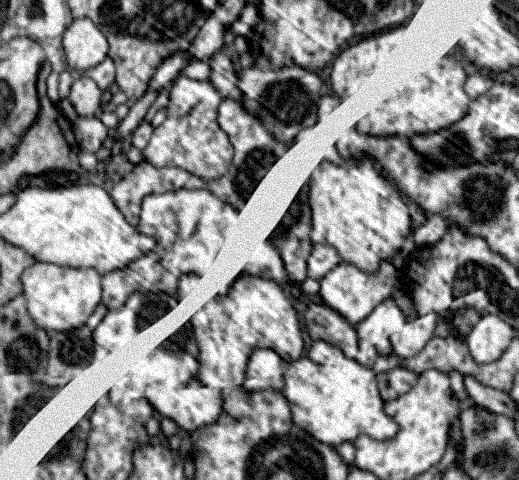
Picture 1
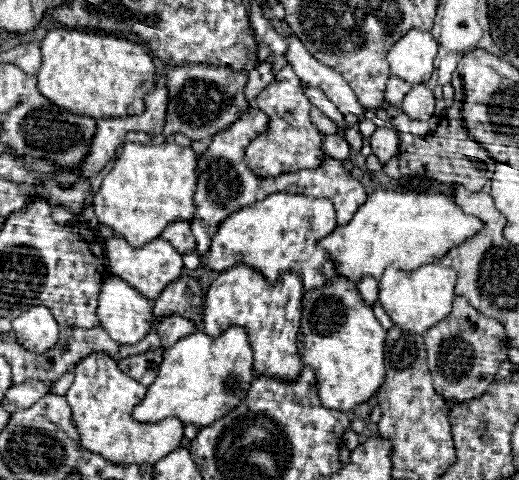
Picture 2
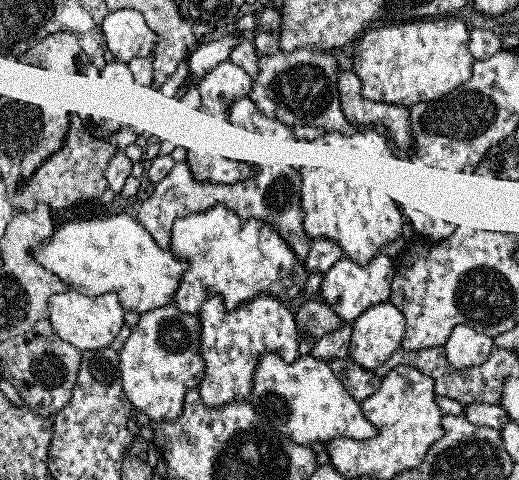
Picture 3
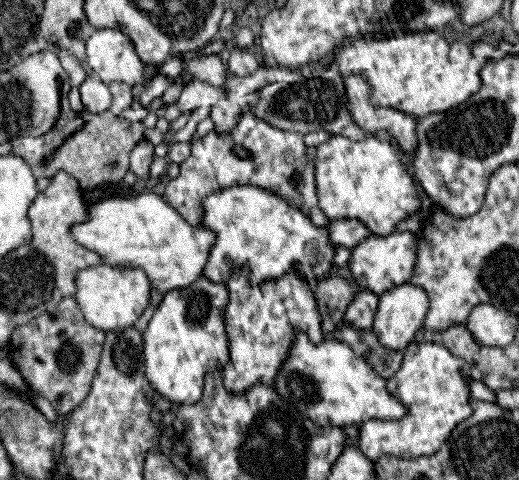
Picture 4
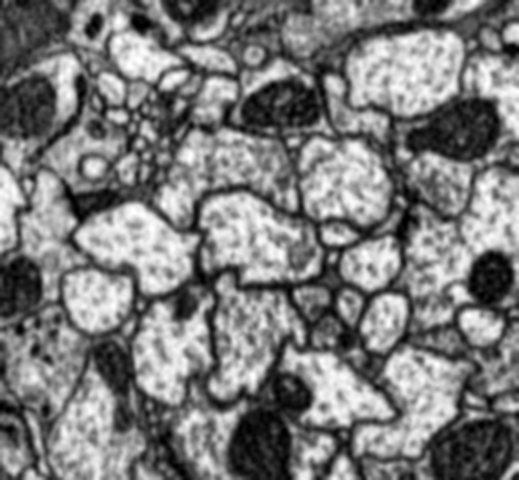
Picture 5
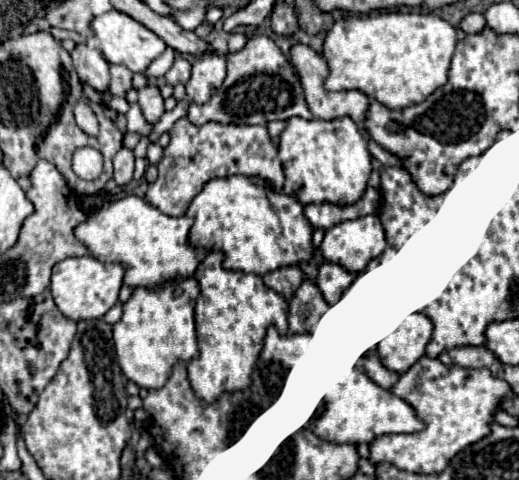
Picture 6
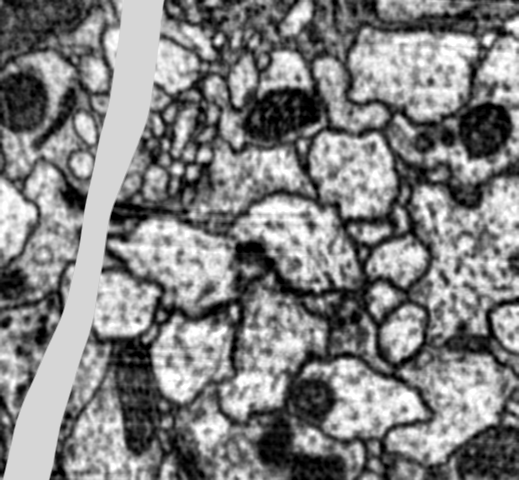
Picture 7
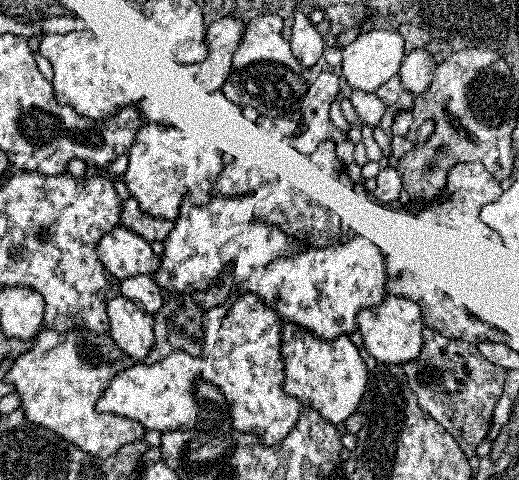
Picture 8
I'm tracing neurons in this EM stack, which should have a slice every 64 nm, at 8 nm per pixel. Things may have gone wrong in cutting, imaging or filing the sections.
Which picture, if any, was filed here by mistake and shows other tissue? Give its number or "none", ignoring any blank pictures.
none

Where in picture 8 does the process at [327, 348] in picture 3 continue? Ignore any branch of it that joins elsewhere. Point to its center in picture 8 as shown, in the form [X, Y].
[145, 296]

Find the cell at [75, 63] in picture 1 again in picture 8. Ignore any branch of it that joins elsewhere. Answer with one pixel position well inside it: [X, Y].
[369, 61]

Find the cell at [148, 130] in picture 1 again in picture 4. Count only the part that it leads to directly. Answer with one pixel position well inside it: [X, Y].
[180, 152]

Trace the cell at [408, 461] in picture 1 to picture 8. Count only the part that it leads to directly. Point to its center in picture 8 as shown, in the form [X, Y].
[57, 382]

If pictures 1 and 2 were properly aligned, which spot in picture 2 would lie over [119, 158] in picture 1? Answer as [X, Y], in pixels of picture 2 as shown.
[359, 162]

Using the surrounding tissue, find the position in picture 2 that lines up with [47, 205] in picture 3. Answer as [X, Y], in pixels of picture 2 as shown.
[452, 181]

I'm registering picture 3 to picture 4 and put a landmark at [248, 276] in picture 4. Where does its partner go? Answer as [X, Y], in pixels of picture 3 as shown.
[225, 303]

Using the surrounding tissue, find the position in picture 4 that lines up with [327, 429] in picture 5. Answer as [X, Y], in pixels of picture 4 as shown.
[344, 425]

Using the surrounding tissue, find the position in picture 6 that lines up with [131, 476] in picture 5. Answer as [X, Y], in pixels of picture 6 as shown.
[113, 461]

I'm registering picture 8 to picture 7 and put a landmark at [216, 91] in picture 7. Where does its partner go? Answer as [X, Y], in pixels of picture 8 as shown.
[327, 87]

